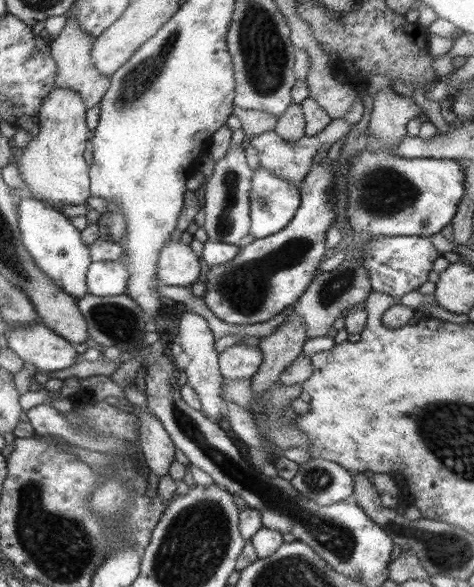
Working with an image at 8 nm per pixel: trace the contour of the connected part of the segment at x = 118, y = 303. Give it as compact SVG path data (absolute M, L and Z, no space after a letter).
M87 294L84 297L76 298L75 301L80 315L86 322L88 338L90 337L104 348L117 347L120 351L129 348L133 350L132 358L136 357L144 348L142 345L144 333L154 331L154 322L150 321L142 313L142 309L124 294L104 297Z

